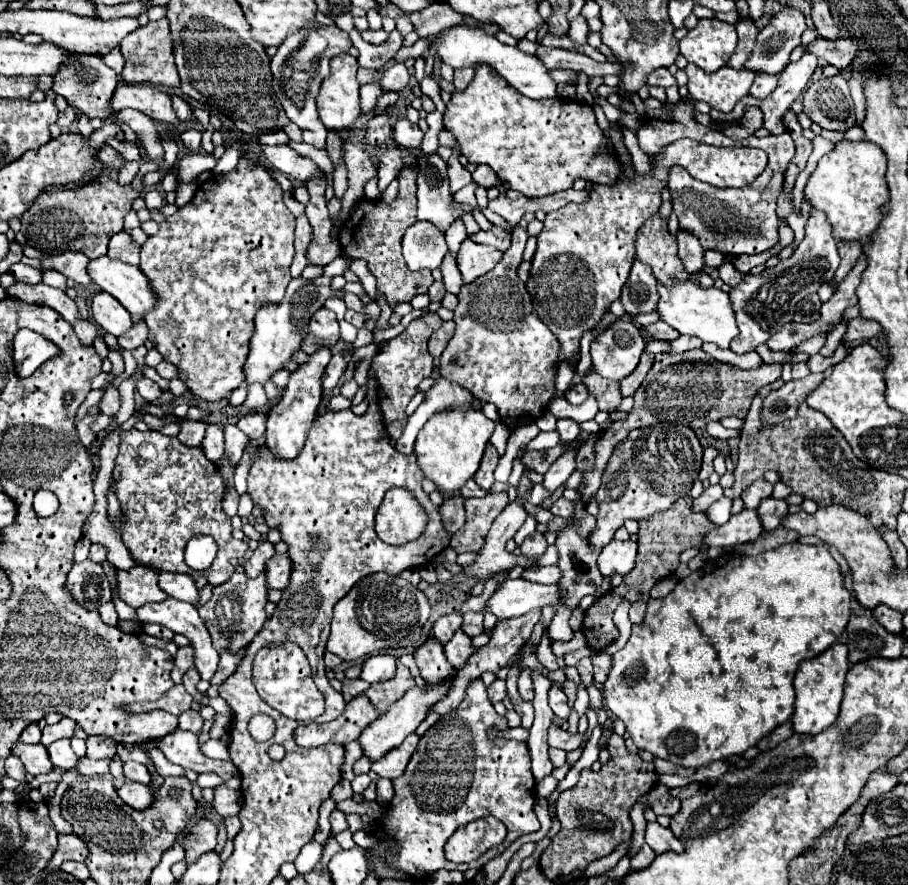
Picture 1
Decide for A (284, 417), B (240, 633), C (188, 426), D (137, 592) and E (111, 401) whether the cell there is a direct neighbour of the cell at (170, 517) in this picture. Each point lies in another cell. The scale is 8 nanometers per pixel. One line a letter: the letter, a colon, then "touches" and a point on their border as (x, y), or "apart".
A: apart
B: touches (225, 581)
C: touches (185, 444)
D: touches (148, 566)
E: apart

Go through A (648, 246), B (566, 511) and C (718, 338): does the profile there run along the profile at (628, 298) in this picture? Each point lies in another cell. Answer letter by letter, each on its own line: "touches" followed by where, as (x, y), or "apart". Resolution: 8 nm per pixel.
A: touches (649, 267)
B: apart
C: touches (657, 295)

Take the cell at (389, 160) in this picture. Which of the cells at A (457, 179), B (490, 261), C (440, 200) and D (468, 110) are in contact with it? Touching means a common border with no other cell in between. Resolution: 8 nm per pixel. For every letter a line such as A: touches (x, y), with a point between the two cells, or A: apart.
A: apart
B: apart
C: apart
D: apart

